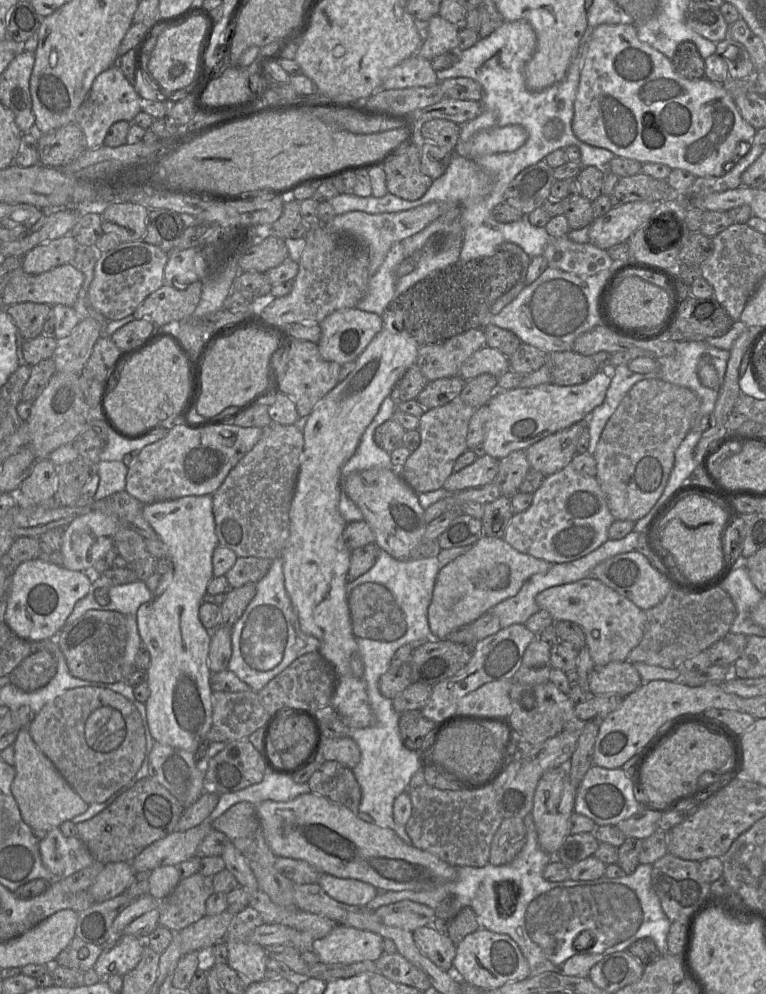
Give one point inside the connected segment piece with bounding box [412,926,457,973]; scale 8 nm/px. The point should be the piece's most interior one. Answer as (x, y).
(438, 947)

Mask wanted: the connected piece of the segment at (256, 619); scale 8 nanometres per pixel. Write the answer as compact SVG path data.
M283 559L272 560L267 574L256 583L256 594L243 615L233 624L232 655L227 669L259 692L266 684L302 655L318 651L319 641L305 634L285 589Z

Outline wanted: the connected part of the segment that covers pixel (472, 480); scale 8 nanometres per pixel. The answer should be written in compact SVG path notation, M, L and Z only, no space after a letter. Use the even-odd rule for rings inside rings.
M485 455L471 465L450 475L443 485L448 492L459 492L494 482L499 470L499 460Z

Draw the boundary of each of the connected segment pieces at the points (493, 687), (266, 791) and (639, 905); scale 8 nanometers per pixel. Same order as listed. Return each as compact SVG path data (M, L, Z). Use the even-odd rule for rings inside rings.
M512 680L488 682L465 695L459 702L457 714L463 716L491 716L510 718Z
M266 770L260 783L239 791L219 794L218 802L210 813L209 819L215 820L227 809L239 802L249 802L253 805L265 800L286 802L301 794L311 792L308 783L297 783L292 779L292 776Z
M531 812L525 815L523 821L526 827L526 842L511 862L499 866L488 863L482 867L456 867L456 877L451 881L421 891L379 891L364 907L375 910L401 900L411 900L435 910L444 898L455 896L461 902L462 908L470 907L474 910L479 928L507 934L518 944L528 962L531 975L555 972L568 976L588 977L590 969L597 962L608 954L627 950L629 945L638 939L651 939L661 955L669 954L667 934L671 922L664 914L659 898L652 888L651 864L638 864L633 873L616 878L603 876L596 880L548 881L543 877L543 871L554 857L541 848ZM508 888L511 888L512 902L508 908L503 908L502 890L506 893Z

